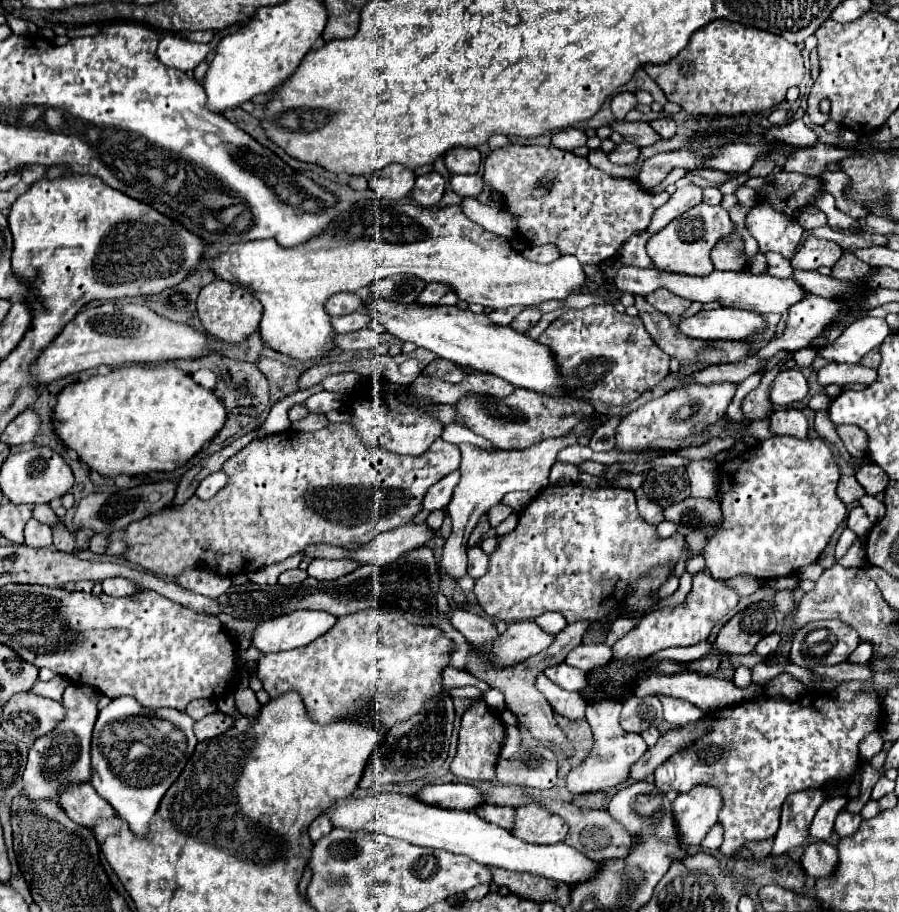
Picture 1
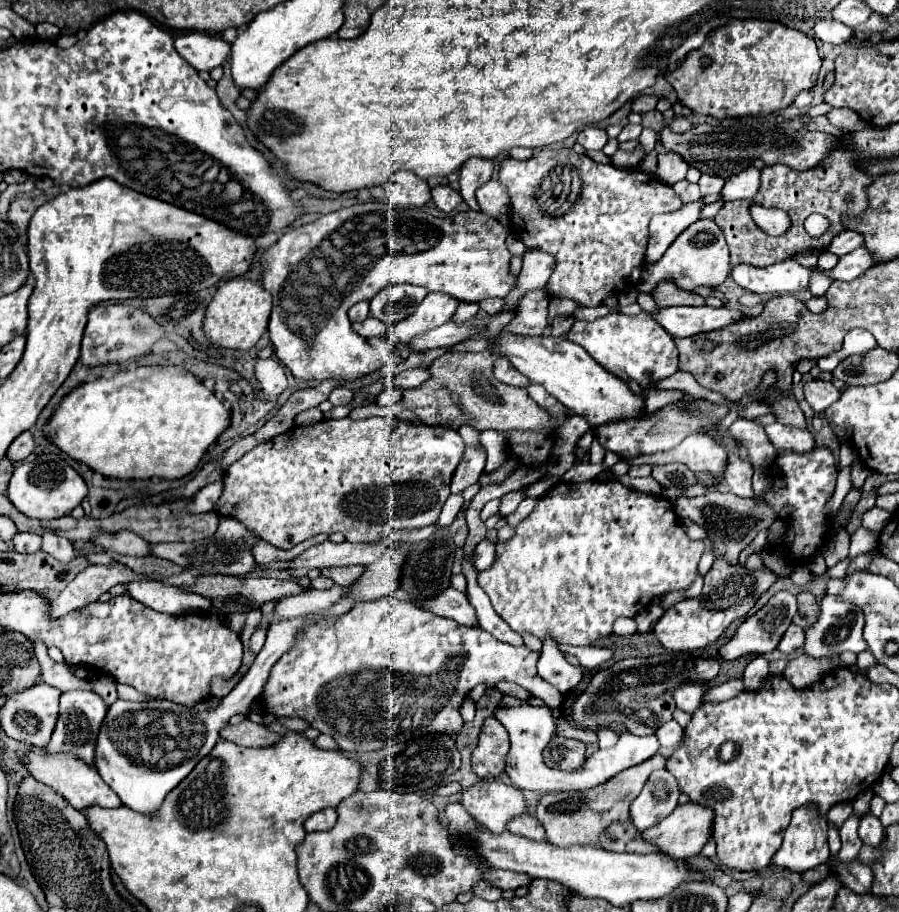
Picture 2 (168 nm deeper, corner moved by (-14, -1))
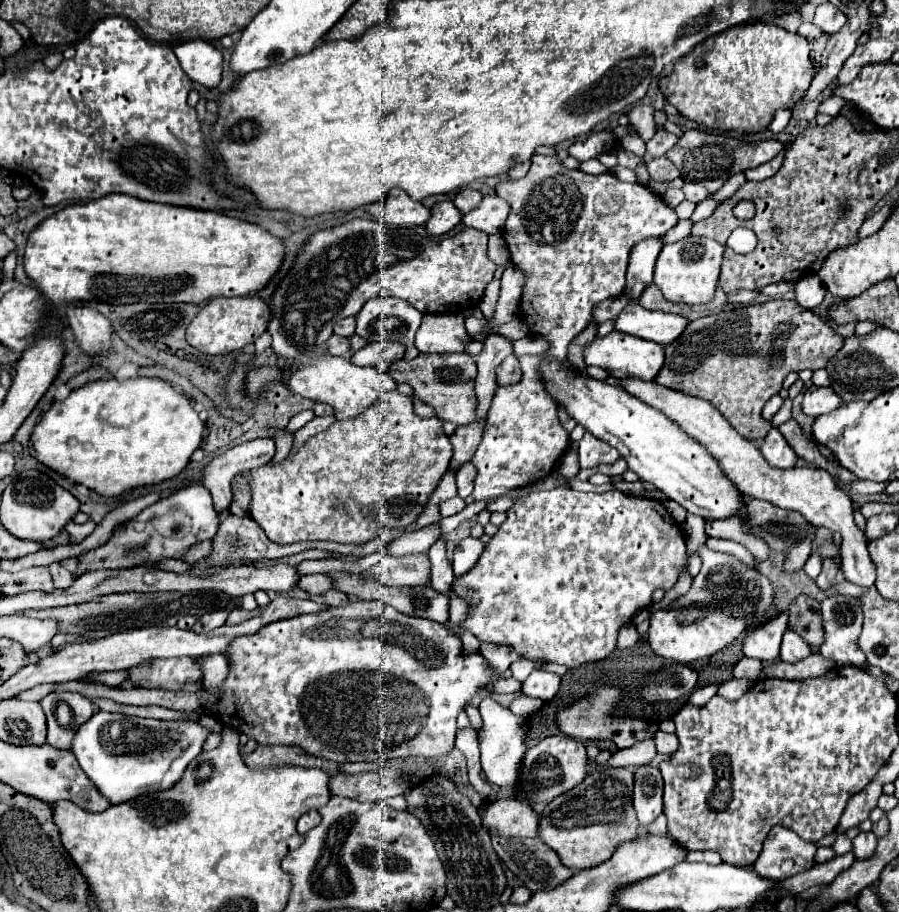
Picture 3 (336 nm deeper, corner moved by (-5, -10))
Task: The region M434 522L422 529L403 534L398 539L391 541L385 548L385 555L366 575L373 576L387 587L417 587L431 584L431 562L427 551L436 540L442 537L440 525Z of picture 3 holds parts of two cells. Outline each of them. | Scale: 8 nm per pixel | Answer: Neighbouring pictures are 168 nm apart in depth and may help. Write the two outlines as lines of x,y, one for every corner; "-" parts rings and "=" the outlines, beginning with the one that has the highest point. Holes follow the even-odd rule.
434,522
420,530
403,534
386,546
385,553
395,555
395,557
427,553
430,546
442,537
438,524
438,522
=
385,553
366,575
373,576
387,587
428,586
431,584
431,562
426,553
400,557

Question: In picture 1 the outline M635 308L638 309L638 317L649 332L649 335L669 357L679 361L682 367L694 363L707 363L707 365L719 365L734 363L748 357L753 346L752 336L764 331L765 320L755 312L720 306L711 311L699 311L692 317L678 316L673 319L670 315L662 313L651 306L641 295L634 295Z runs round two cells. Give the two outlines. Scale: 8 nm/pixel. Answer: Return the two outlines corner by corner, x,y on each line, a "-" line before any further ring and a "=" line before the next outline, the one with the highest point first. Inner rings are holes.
634,295
634,298
634,306
638,309
638,317
643,320
653,341
655,341
658,347
669,355
669,357
679,361
682,367
690,366
694,363
707,363
707,365
734,363
749,356
749,350
752,349
751,347
753,346
752,338
741,340
703,340
686,337
684,333
681,333
677,326
674,325
673,317
653,308
641,295
=
720,306
711,311
701,310
692,317
675,317
674,325
694,339
741,340
764,331
766,322
755,312

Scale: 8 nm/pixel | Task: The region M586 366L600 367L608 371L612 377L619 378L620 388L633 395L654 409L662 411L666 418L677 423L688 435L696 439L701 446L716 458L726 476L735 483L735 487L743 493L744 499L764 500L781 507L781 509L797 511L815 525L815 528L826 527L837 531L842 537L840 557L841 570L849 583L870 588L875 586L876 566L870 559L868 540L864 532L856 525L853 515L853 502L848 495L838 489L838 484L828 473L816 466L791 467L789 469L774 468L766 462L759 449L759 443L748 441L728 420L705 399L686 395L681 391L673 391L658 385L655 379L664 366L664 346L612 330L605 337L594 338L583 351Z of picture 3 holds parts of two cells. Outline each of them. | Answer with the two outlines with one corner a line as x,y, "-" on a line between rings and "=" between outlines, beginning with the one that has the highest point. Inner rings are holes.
612,330
605,337
594,338
594,341
586,346
583,351
583,360
586,366
600,367
600,369
608,371
612,377
640,378
642,381
652,381
664,366
665,348
654,341
=
619,378
620,388
633,395
654,409
662,411
666,418
677,423
688,435
696,439
701,446
716,458
726,476
735,483
735,487
743,493
744,499
764,500
781,507
781,509
797,511
815,525
815,528
826,527
837,531
842,537
840,557
841,570
849,583
870,588
875,586
876,566
870,559
868,540
864,532
856,525
853,515
853,502
848,495
838,489
838,484
828,473
816,466
791,467
789,469
774,468
766,462
759,449
759,443
748,441
728,420
705,399
686,395
681,391
673,391
654,380
642,381
640,378

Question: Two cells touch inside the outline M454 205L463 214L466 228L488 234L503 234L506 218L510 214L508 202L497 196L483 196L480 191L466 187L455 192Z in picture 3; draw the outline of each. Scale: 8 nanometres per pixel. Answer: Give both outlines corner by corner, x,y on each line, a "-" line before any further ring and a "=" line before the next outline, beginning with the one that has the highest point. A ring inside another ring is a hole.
466,187
465,189
455,192
453,203
457,209
460,210
460,213
466,215
466,213
470,213
470,211
478,207
482,199
483,195
479,190
477,191
476,189
=
483,196
479,203
470,213
463,215
461,221
466,228
476,229
488,234
503,234
506,218
510,214
508,202
497,196

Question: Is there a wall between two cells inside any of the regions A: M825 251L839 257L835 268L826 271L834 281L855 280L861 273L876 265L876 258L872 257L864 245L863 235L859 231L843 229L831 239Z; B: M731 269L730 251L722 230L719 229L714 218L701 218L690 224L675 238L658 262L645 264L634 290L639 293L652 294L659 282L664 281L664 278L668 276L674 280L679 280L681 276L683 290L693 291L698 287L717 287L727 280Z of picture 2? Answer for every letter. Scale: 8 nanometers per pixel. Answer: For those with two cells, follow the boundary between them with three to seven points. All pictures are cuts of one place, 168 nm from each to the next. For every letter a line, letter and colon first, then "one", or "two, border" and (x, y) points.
A: two, border (863, 245), (861, 244), (839, 257)
B: one

